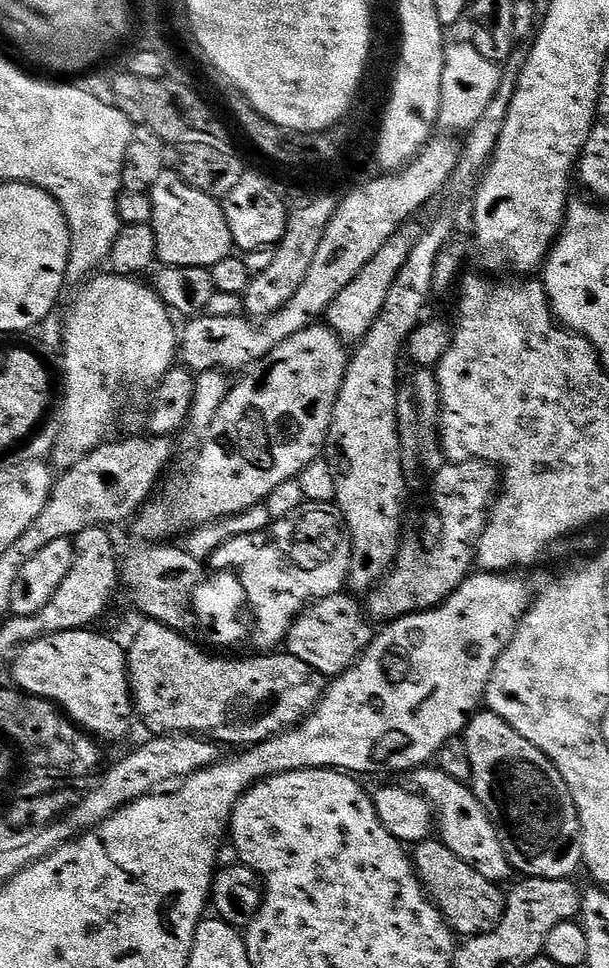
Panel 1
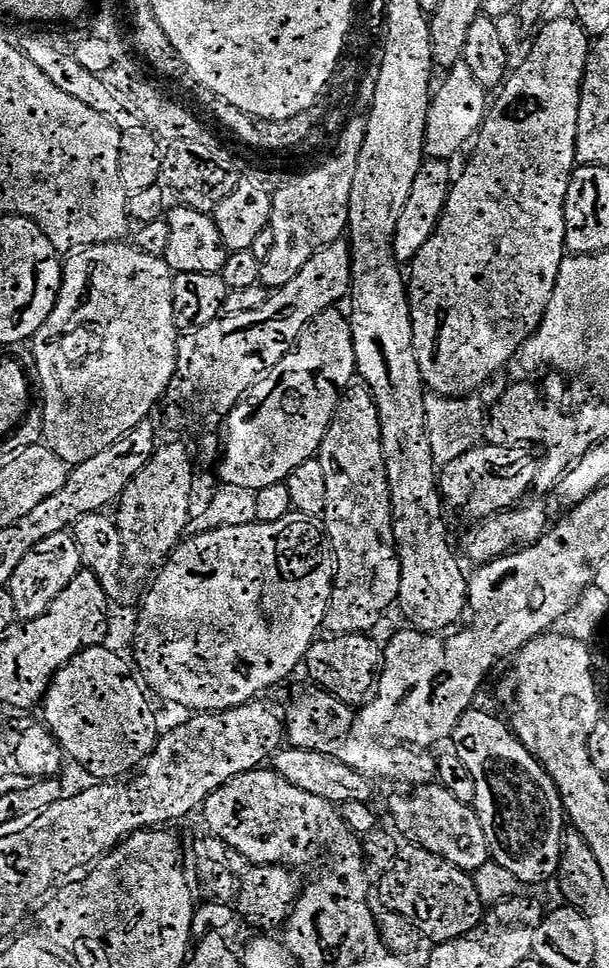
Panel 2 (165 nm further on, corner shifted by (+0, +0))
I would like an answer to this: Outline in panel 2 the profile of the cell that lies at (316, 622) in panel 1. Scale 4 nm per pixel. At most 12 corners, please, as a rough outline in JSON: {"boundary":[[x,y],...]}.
{"boundary":[[368,634],[310,646],[319,687],[357,706],[373,695],[381,645]]}

